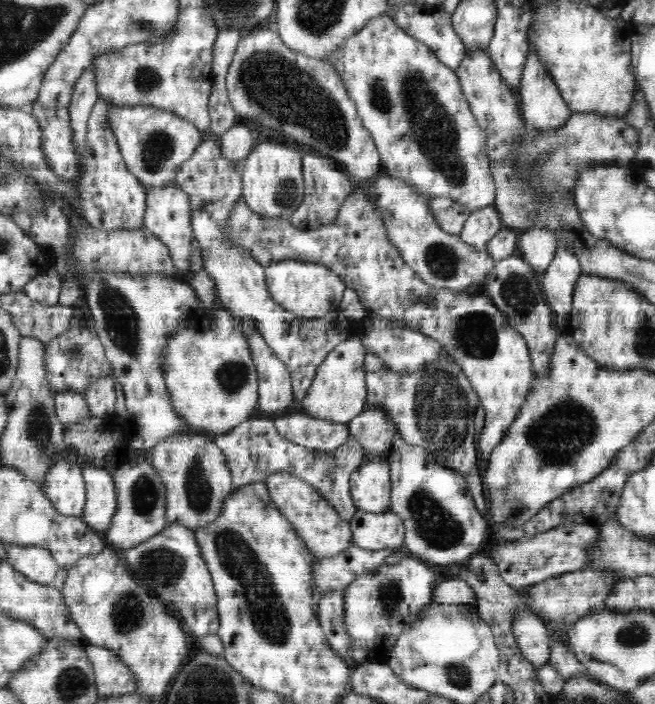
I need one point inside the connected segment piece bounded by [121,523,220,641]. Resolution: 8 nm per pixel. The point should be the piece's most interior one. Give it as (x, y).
(170, 565)

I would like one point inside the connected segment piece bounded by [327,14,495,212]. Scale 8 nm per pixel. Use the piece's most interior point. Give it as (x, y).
(411, 102)

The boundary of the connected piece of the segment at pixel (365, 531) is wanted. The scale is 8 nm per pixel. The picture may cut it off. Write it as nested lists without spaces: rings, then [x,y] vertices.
[[[357,509],[349,520],[354,545],[368,550],[400,548],[404,544],[403,520],[394,511],[381,513]]]

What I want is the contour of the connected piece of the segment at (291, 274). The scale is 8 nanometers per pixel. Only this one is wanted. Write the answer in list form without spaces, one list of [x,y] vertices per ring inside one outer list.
[[[286,259],[264,267],[265,281],[273,300],[298,317],[323,317],[340,307],[345,282],[326,266]]]

